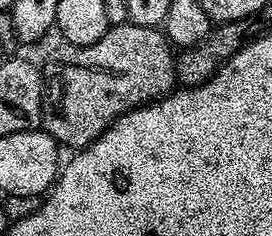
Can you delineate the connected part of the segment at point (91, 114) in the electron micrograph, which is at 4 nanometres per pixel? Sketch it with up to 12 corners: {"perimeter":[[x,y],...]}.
{"perimeter":[[141,31],[141,65],[121,77],[65,71],[67,105],[41,119],[69,151],[174,92],[175,49]]}

